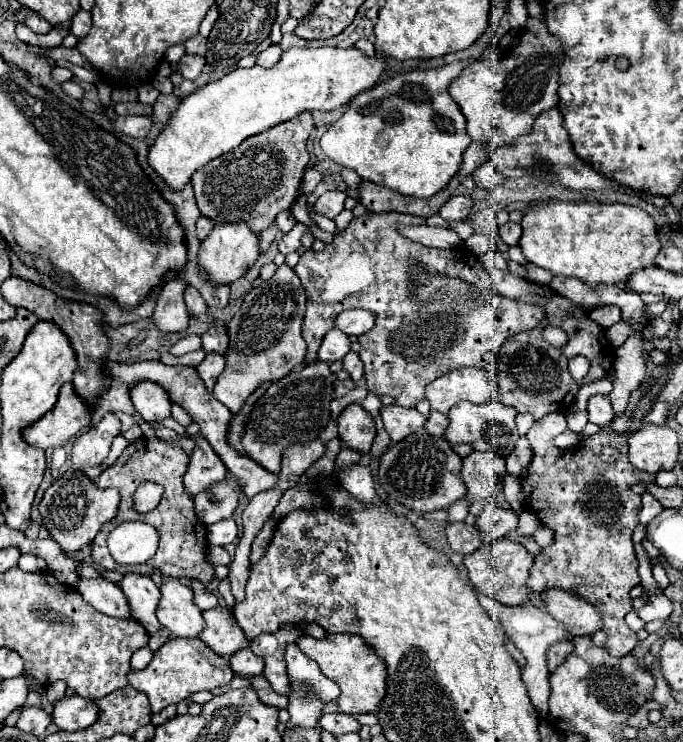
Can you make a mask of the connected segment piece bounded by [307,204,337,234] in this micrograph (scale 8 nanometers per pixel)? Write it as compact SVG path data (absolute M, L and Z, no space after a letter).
M307 205L307 211L312 220L324 231L331 232L335 234L337 228L333 220L328 219L327 217L321 216L314 212L313 206Z

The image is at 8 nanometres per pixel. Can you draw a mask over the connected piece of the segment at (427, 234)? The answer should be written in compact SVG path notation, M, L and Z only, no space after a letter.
M401 226L401 234L413 242L421 242L425 246L435 248L457 248L461 238L451 228L437 228L437 226Z

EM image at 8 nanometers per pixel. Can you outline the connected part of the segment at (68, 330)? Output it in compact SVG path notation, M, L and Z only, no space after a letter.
M7 278L1 286L1 294L3 298L11 304L11 306L21 306L27 308L29 312L33 312L37 318L45 320L45 322L53 322L55 326L61 328L61 332L69 338L71 348L77 356L77 370L73 376L73 384L75 390L81 398L87 398L91 404L97 400L99 392L103 390L103 386L107 384L107 376L103 374L103 360L105 354L109 350L109 340L101 328L101 312L97 312L93 306L89 304L77 304L77 302L69 302L63 300L59 296L55 296L51 290L45 290L41 286L29 284L21 278Z

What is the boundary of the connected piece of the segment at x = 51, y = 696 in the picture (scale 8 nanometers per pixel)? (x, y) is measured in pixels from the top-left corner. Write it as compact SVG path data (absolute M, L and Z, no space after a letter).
M53 682L53 684L49 684L47 690L45 690L45 692L47 692L47 700L55 706L55 704L65 696L65 688L67 688L67 686L65 686L63 682Z

